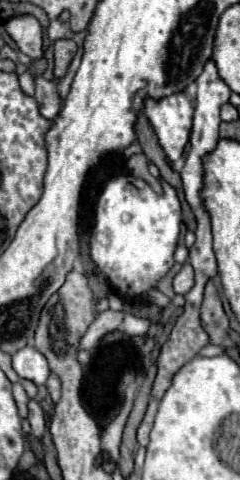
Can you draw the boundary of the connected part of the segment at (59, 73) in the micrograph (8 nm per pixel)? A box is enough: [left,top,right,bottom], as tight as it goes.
[53,39,77,81]

